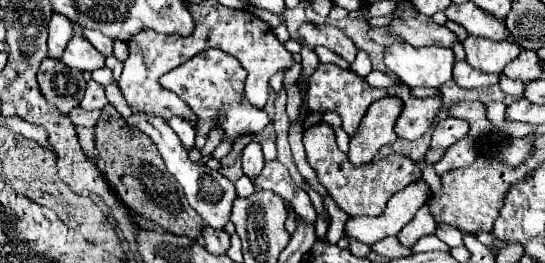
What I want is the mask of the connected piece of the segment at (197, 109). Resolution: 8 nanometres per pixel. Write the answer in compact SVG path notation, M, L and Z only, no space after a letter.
M209 48L191 58L182 66L174 68L172 72L166 72L160 78L162 86L174 94L178 94L190 110L196 114L196 148L202 148L208 140L208 134L212 128L224 130L224 140L234 140L238 134L254 132L260 134L264 126L270 122L268 114L262 108L252 106L244 98L244 82L246 82L246 70L242 64L220 49Z

